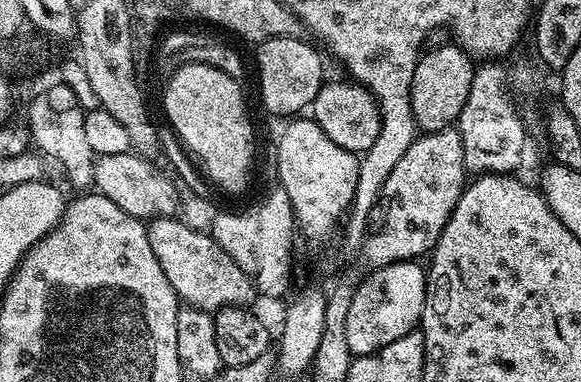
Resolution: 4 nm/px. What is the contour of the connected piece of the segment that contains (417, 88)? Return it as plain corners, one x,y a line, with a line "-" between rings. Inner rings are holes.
457,43
440,46
436,50
426,49
419,56
410,92
412,115
419,130
431,133
449,128
457,122
460,111
464,111
464,103
468,103
468,91
472,87
475,68
471,54

